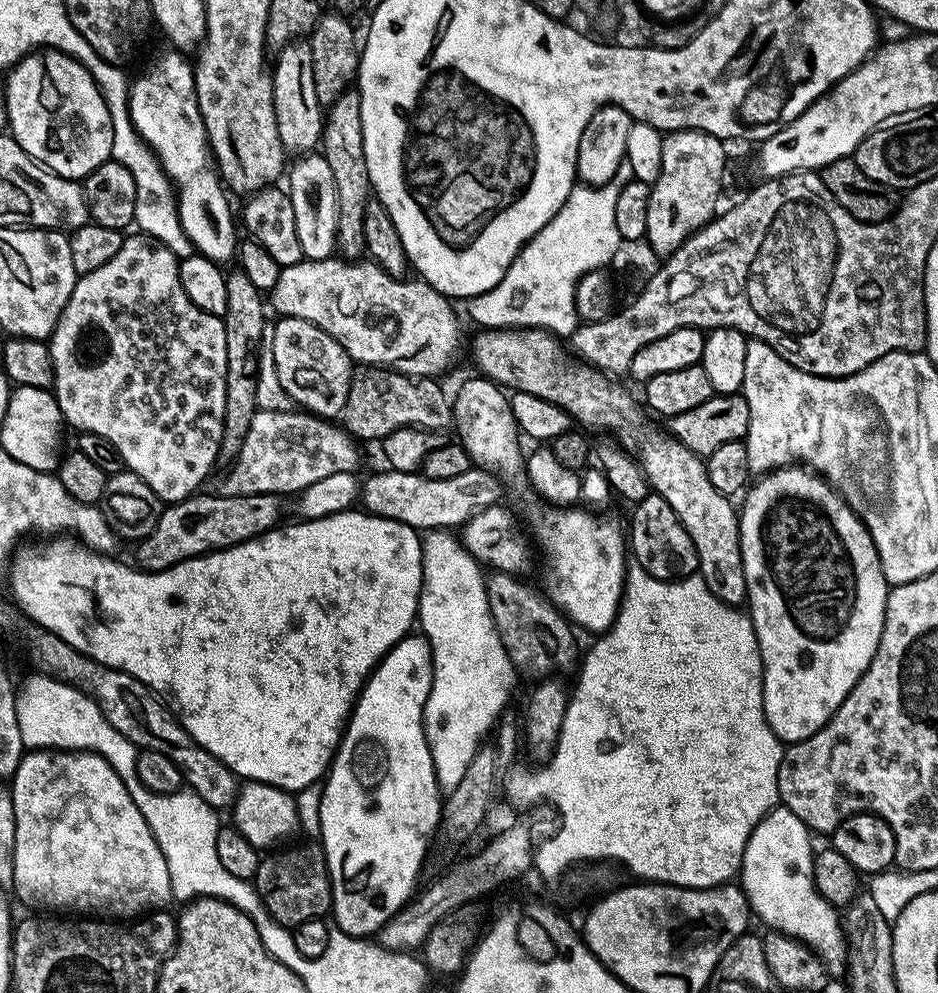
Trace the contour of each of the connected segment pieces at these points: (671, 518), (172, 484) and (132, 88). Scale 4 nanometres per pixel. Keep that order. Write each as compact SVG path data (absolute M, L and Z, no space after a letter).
M650 494L635 501L633 508L636 509L632 512L632 532L630 528L631 559L659 580L684 580L688 576L697 575L700 563L694 542L690 534L686 534L686 526L682 526L678 514L670 510L670 502Z
M143 234L125 235L122 246L118 250L118 254L114 254L114 258L110 258L110 262L106 262L106 266L98 266L98 270L94 270L90 274L79 277L77 279L74 290L70 294L70 298L66 302L66 306L62 310L62 314L56 323L56 329L53 330L50 339L47 341L50 350L50 358L52 359L52 386L51 391L55 393L57 404L60 407L65 425L73 424L76 430L80 432L93 432L94 434L102 434L102 438L106 438L106 442L110 442L114 446L114 450L118 450L118 454L124 460L124 466L127 471L133 472L138 478L142 478L146 482L146 486L150 486L150 490L154 490L154 494L162 502L175 502L184 500L186 497L193 495L197 491L196 488L211 472L212 467L217 467L220 459L220 439L224 437L224 407L226 406L226 374L228 367L226 366L226 330L221 317L214 314L206 314L202 310L198 310L198 306L194 306L194 302L190 302L190 298L186 298L186 290L182 290L182 282L180 281L180 260L171 252L166 250L166 246L162 246L162 242L158 242L153 236Z
M167 51L154 67L129 85L128 112L136 132L156 154L175 186L180 224L193 249L211 261L226 264L235 257L238 235L234 230L229 197L210 159L205 126L197 108L195 71L181 51Z

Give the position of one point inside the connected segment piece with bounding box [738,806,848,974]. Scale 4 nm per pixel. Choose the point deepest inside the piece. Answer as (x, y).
(777, 872)

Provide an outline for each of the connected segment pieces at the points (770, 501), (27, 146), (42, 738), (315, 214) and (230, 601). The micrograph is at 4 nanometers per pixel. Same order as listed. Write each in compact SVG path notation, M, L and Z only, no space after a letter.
M785 466L761 475L760 480L747 489L743 497L744 505L738 508L740 518L740 549L742 550L742 566L746 574L746 590L748 591L747 607L750 609L755 636L758 638L760 657L764 663L764 713L770 730L785 745L797 744L799 740L810 738L836 713L838 706L854 690L854 686L862 678L862 674L870 666L874 658L874 650L878 650L878 642L882 638L886 598L890 591L888 580L882 574L882 566L878 558L878 550L866 530L858 513L844 500L827 480L815 471L804 466Z
M33 50L28 55L21 58L16 65L7 73L8 81L3 81L2 87L6 90L6 110L8 111L8 128L12 139L17 140L20 148L28 156L31 156L37 164L44 165L49 172L57 172L62 178L67 180L83 181L85 176L89 176L98 166L102 166L112 155L112 119L110 110L94 82L94 78L82 67L73 56L67 56L61 52L51 50Z
M35 674L19 689L16 698L18 726L22 730L22 742L28 750L63 750L66 752L96 752L122 778L126 790L141 788L142 782L134 782L137 747L125 736L118 734L102 714L88 693L55 676Z
M304 154L286 172L286 191L294 206L294 222L298 226L298 243L306 260L331 257L336 252L336 187L334 173L322 154Z
M363 510L339 512L317 520L301 519L299 523L285 523L252 540L217 552L207 552L205 556L183 560L161 572L145 572L131 563L119 564L118 561L112 560L116 558L111 555L94 552L72 538L52 538L49 539L52 540L49 544L42 545L37 552L21 551L11 561L11 599L27 619L29 616L36 626L60 636L82 655L97 660L102 666L138 678L138 682L142 682L150 691L156 693L168 711L192 735L194 742L210 750L210 754L214 754L214 758L223 762L237 777L248 782L257 780L275 788L282 788L286 792L300 794L303 788L310 787L316 779L319 781L327 773L332 758L340 747L340 737L344 734L356 697L364 689L372 671L380 665L380 659L398 641L409 635L417 623L420 588L424 584L424 545L421 533L417 529Z

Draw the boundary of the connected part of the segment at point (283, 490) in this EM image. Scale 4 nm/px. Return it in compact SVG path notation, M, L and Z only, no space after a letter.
M257 409L253 414L242 450L220 488L226 496L297 495L306 486L333 474L355 473L360 464L357 441L339 425L327 419L298 410L266 411Z

